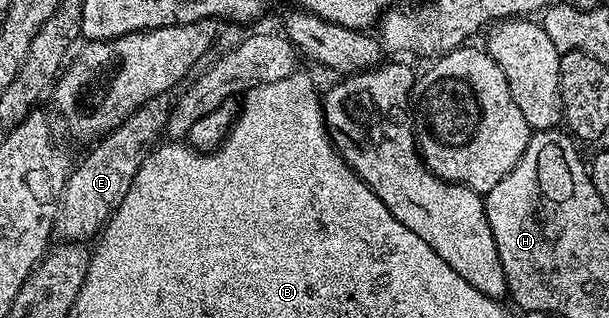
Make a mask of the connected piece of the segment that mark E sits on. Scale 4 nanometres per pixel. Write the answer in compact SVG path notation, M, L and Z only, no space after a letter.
M164 94L145 102L121 126L107 133L94 145L95 148L83 161L76 163L67 179L65 190L59 199L59 213L55 219L54 235L63 242L87 242L87 239L98 237L104 224L111 218L112 212L125 198L129 186L133 186L133 178L137 170L141 170L141 162L145 162L147 153L160 143L159 135L168 131L173 111L173 100L170 95Z

